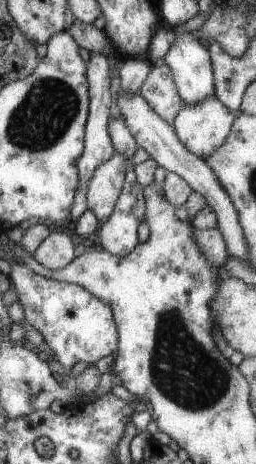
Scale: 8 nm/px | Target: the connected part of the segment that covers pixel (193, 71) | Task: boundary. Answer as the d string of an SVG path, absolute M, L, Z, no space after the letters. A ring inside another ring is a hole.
M195 31L180 34L175 42L170 44L167 54L162 58L163 64L171 72L177 95L183 104L197 104L197 102L214 95L214 80L209 52L200 43L201 39L193 38L196 35Z

